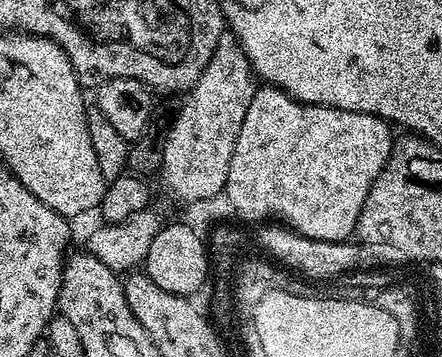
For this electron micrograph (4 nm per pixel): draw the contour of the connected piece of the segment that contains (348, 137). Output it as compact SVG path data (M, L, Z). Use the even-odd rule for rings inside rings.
M257 86L230 157L230 173L223 194L228 195L229 205L248 223L275 221L318 241L351 240L366 197L392 151L391 130L377 115L299 103L280 87Z

